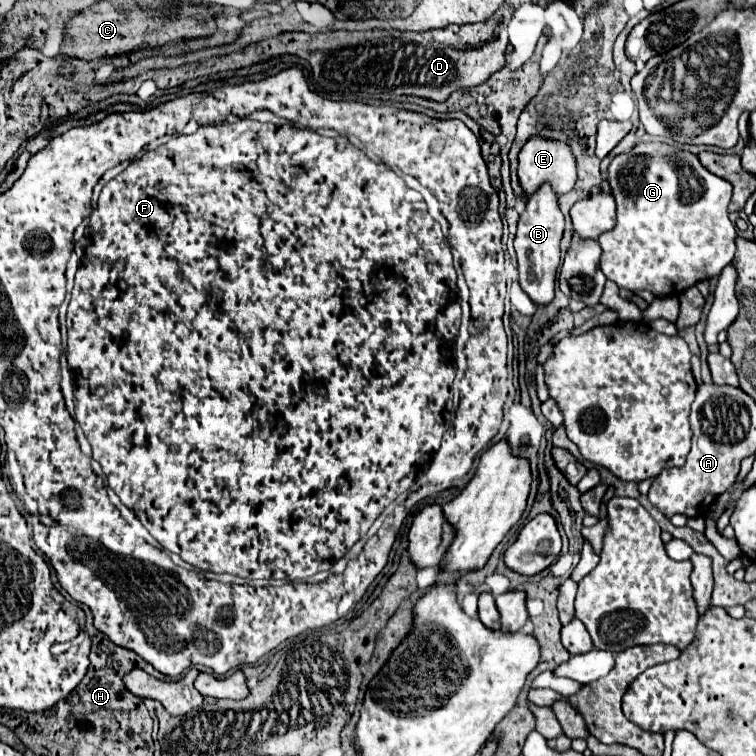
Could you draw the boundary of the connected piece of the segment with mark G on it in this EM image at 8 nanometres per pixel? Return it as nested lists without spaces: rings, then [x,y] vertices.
[[[640,142],[628,152],[614,156],[608,166],[608,184],[618,210],[612,232],[598,238],[598,244],[602,246],[600,268],[618,288],[632,292],[648,290],[658,298],[680,296],[700,280],[718,276],[722,268],[732,262],[736,252],[736,230],[728,218],[732,184],[708,172],[696,154],[664,142]]]

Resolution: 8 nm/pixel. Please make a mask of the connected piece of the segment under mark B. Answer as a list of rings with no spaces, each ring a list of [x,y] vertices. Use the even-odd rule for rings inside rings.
[[[542,184],[526,202],[526,210],[520,214],[518,232],[514,238],[514,248],[518,256],[518,270],[520,270],[520,286],[522,290],[536,302],[548,304],[554,298],[554,278],[556,268],[560,264],[560,240],[564,230],[564,216],[560,212],[558,194],[550,184]],[[528,270],[534,270],[536,280],[528,282]]]

